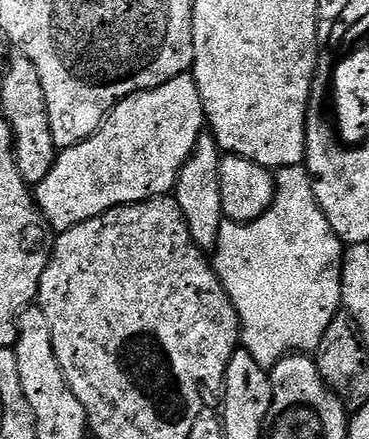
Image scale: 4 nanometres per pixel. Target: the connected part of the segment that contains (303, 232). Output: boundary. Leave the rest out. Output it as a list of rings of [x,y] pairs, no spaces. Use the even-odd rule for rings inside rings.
[[[305,166],[280,167],[272,205],[250,223],[223,221],[212,266],[238,313],[240,343],[264,368],[275,367],[285,355],[314,353],[342,307],[342,256],[344,244],[328,225],[314,192],[314,181]]]

